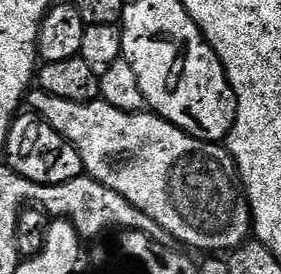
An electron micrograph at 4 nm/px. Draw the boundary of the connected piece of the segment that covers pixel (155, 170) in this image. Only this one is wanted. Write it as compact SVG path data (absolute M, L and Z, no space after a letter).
M35 89L30 92L29 107L42 122L61 133L61 137L68 139L73 149L77 149L83 170L90 178L113 189L113 193L121 193L125 201L153 217L153 221L157 221L172 240L176 239L176 244L184 243L179 245L207 251L203 253L230 253L252 238L251 204L247 202L243 184L239 182L239 170L235 168L226 146L201 141L174 127L168 119L146 110L113 109L113 105L104 103L100 98L91 103L74 103Z

